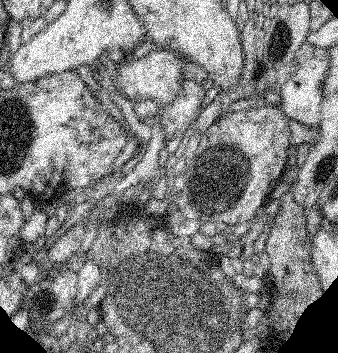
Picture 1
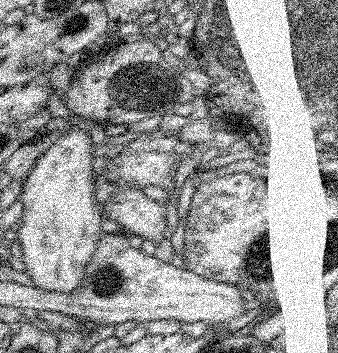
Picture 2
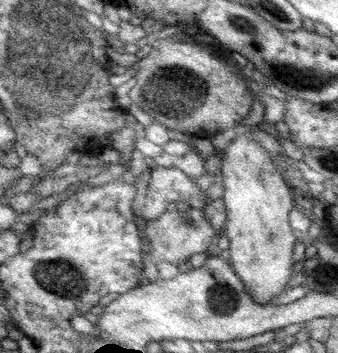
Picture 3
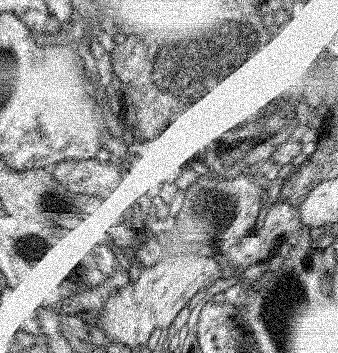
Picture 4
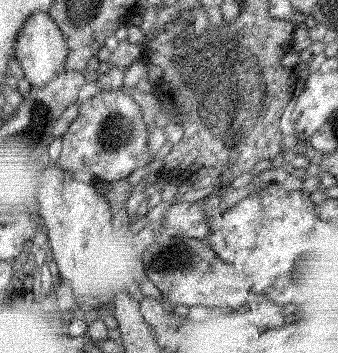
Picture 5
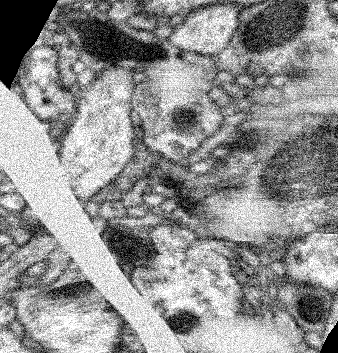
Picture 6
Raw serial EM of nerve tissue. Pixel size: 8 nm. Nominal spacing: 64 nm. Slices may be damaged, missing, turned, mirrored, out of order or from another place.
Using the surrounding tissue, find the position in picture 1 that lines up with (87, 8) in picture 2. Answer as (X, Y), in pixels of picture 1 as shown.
(318, 191)

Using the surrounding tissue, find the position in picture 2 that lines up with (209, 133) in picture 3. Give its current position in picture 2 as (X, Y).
(106, 121)

